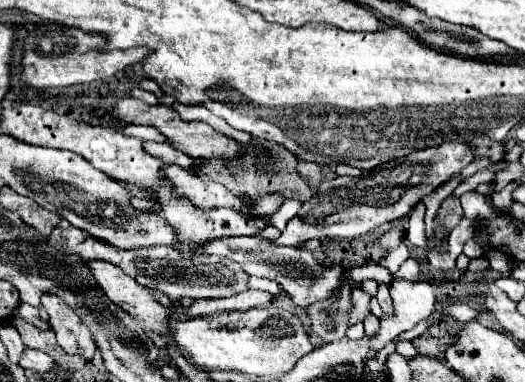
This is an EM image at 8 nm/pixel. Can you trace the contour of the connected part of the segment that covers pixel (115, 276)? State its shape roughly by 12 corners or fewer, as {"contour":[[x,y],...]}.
{"contour":[[102,260],[86,264],[102,292],[148,334],[172,316],[148,288]]}

